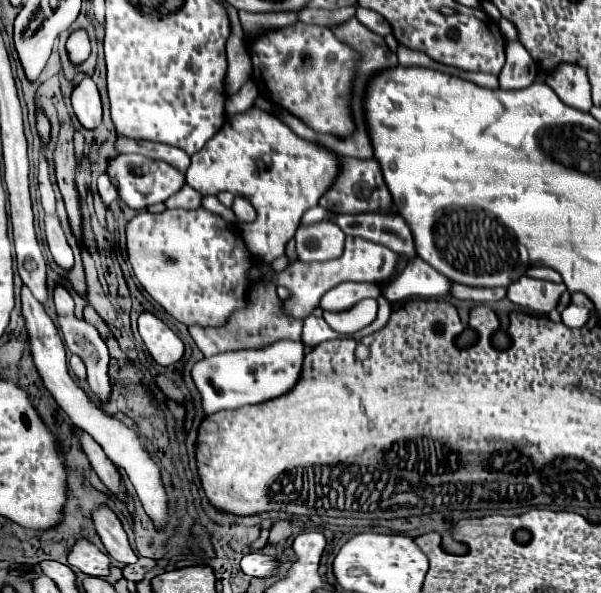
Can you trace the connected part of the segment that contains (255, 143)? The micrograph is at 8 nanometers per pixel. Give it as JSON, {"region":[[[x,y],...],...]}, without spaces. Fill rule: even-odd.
{"region":[[[249,108],[243,114],[233,114],[227,118],[223,128],[203,146],[201,152],[191,156],[191,166],[187,168],[187,184],[201,192],[203,196],[215,196],[219,192],[231,192],[235,196],[245,196],[253,208],[257,210],[255,222],[243,224],[243,240],[247,234],[247,248],[249,252],[265,264],[271,264],[275,258],[285,254],[285,244],[293,238],[295,230],[301,224],[301,216],[305,210],[315,206],[323,192],[331,186],[333,178],[339,174],[339,160],[329,150],[321,150],[319,146],[299,138],[273,114],[267,114],[259,108]]]}

